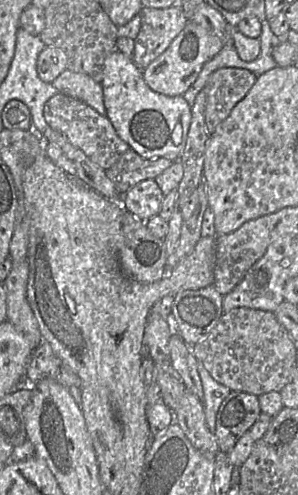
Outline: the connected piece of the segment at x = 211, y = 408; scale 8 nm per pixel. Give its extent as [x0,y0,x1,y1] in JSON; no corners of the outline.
[198,364,231,433]

